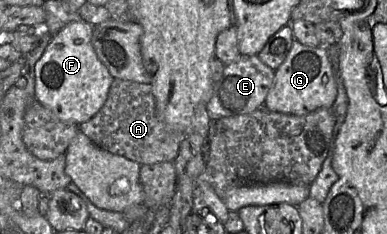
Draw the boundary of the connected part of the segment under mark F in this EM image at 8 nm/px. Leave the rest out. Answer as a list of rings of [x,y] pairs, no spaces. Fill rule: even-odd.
[[[81,19],[70,21],[46,47],[35,66],[35,95],[38,102],[60,120],[77,126],[89,121],[104,106],[113,76],[98,59],[92,45],[94,26]]]

